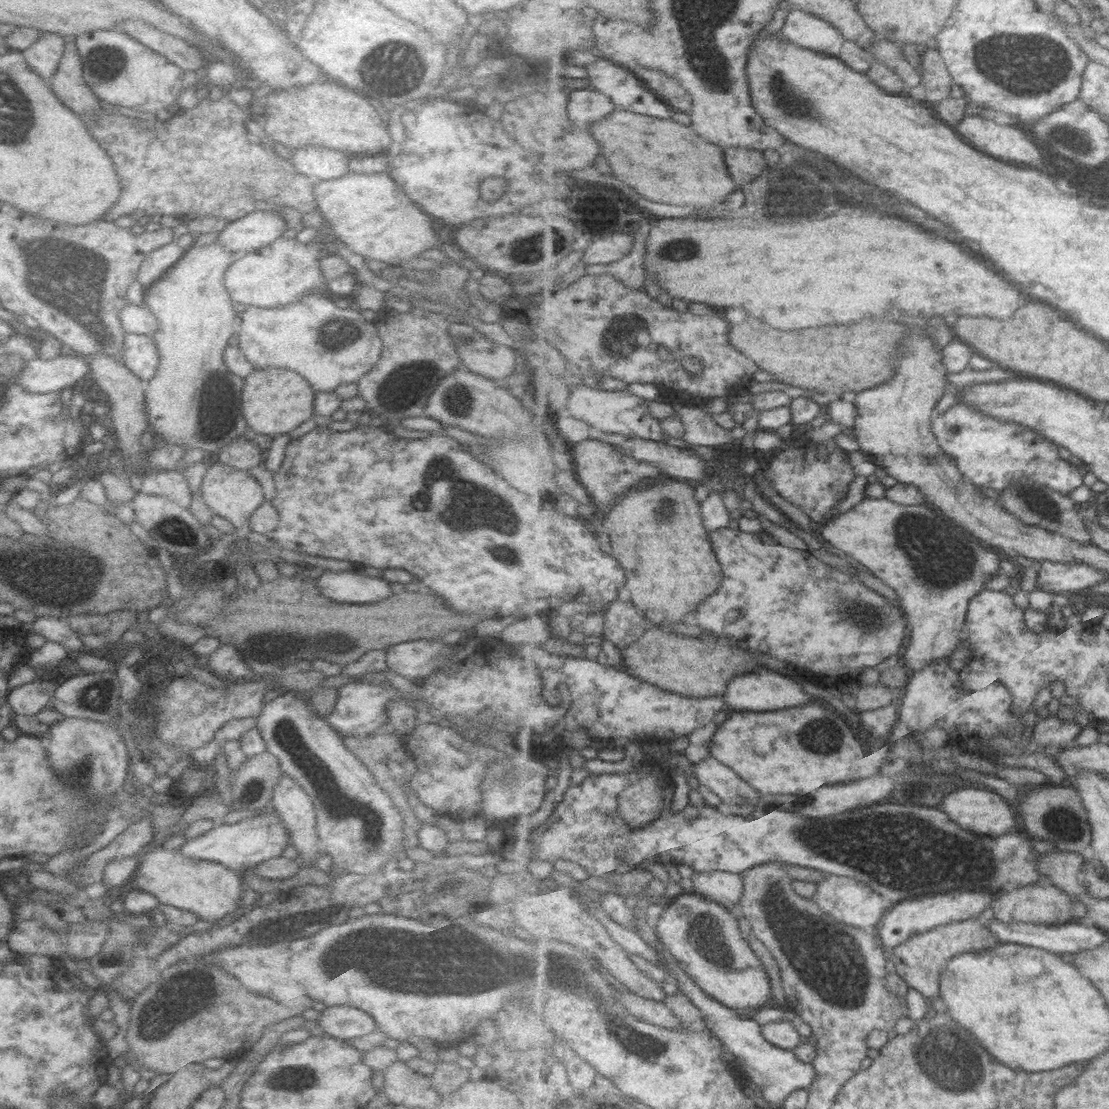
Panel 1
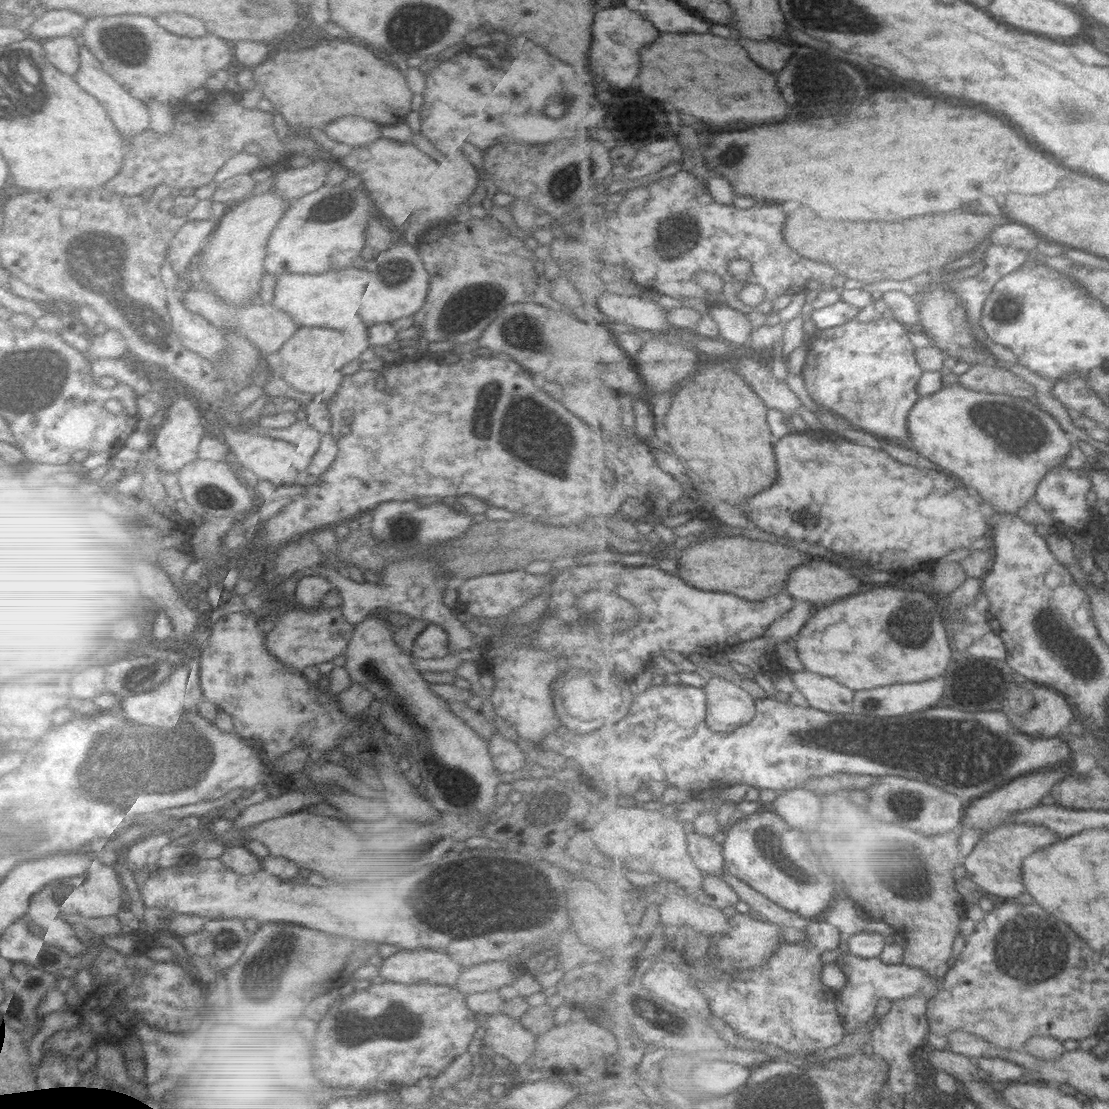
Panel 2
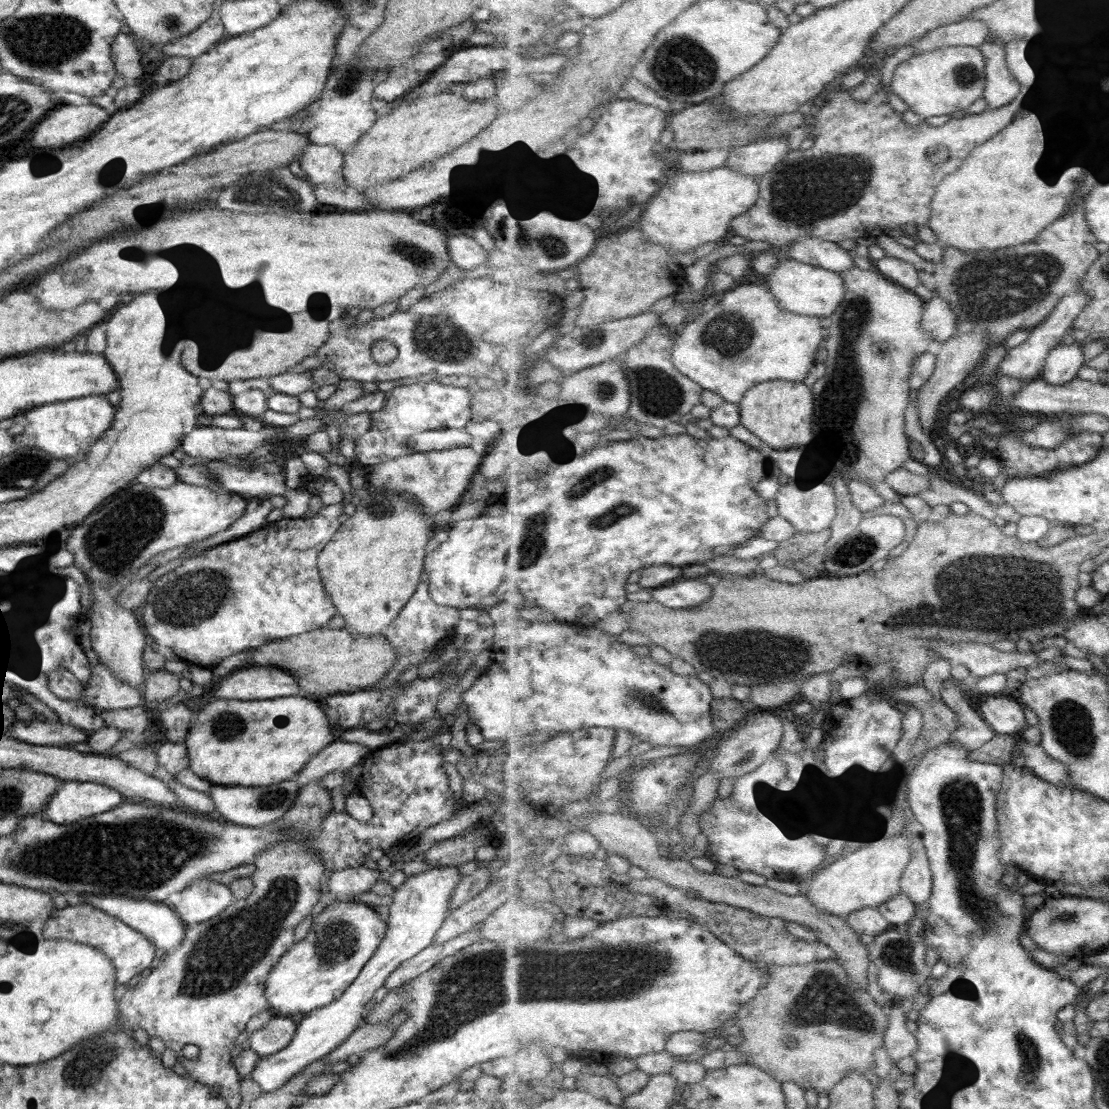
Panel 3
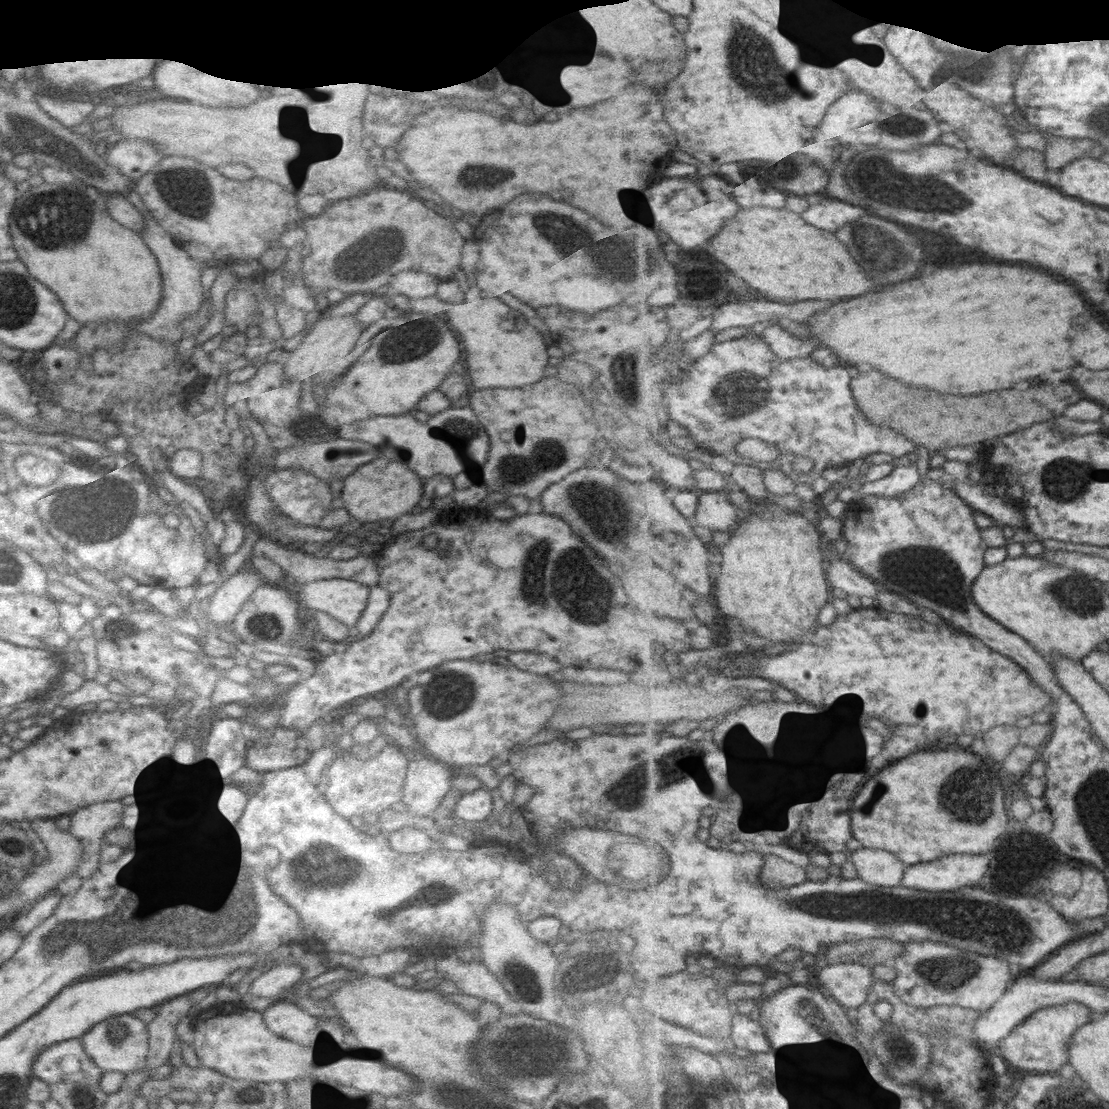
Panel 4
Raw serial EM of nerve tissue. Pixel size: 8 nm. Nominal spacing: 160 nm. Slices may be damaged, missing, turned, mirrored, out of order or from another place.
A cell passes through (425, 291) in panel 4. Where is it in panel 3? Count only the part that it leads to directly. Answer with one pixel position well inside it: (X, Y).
(756, 160)

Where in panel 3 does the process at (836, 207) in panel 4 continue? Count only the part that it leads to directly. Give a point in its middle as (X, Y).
(320, 164)

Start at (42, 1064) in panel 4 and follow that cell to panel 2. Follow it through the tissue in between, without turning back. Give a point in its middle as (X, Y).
(17, 945)

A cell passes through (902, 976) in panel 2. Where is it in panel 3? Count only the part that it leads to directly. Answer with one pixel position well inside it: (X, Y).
(418, 906)

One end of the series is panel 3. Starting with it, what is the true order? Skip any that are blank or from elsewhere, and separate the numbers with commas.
3, 1, 2, 4

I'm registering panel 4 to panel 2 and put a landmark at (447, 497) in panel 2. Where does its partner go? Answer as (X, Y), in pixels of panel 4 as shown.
(497, 658)

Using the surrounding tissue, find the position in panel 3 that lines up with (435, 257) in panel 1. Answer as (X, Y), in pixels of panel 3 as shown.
(622, 259)

